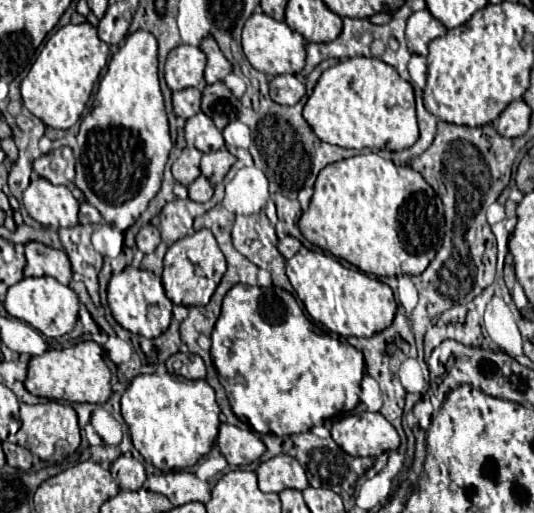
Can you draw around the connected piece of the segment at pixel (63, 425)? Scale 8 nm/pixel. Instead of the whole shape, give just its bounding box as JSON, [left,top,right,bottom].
[16,402,81,462]

